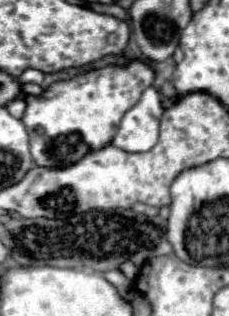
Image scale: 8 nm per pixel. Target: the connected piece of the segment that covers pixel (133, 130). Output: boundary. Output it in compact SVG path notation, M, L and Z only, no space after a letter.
M148 88L140 102L126 112L120 122L118 134L112 144L126 152L148 152L158 142L158 124L162 118L160 94L154 88Z

